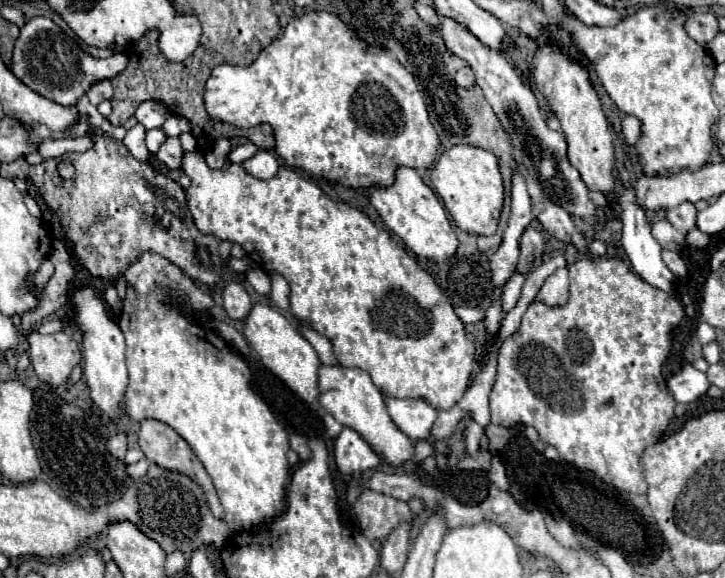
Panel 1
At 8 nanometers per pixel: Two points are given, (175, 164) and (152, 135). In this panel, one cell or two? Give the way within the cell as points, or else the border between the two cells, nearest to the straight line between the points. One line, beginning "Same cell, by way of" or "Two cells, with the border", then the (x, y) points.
Two cells, with the border (154, 157), (159, 153), (161, 146), (165, 143), (165, 140), (167, 140), (167, 138), (170, 135)

